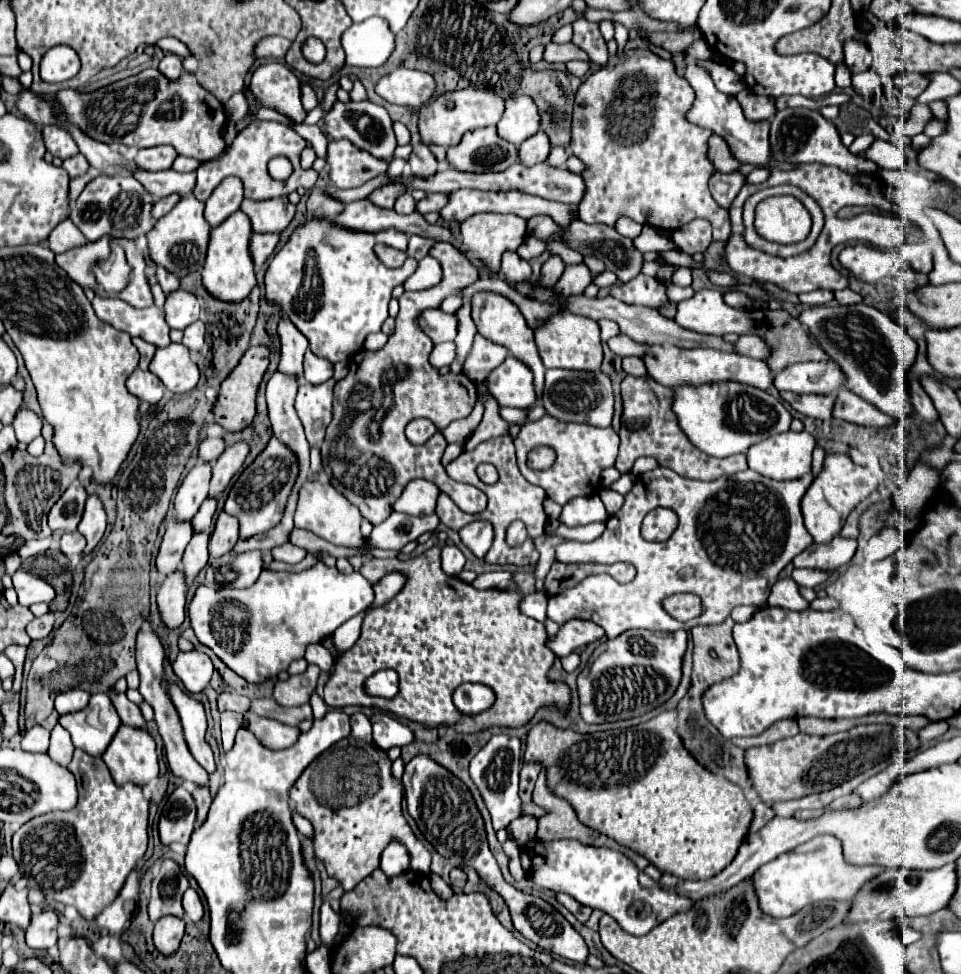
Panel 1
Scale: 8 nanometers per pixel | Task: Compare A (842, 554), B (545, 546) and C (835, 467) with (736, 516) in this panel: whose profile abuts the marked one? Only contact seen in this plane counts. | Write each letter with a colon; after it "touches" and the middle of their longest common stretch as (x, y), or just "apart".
A: touches (801, 552)
B: touches (555, 549)
C: touches (802, 515)

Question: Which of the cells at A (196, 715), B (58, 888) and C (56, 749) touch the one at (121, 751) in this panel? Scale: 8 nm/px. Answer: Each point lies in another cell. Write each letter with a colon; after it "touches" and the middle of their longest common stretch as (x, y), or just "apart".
A: apart
B: touches (113, 778)
C: apart

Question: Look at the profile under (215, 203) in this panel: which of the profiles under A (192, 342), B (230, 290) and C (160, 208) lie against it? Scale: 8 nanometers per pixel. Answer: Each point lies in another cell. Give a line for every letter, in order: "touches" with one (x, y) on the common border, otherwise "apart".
A: apart
B: touches (225, 218)
C: apart

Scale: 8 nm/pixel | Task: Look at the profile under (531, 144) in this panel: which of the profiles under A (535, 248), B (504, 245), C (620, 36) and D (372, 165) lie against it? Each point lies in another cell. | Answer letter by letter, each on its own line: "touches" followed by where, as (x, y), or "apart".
A: apart
B: apart
C: apart
D: apart

